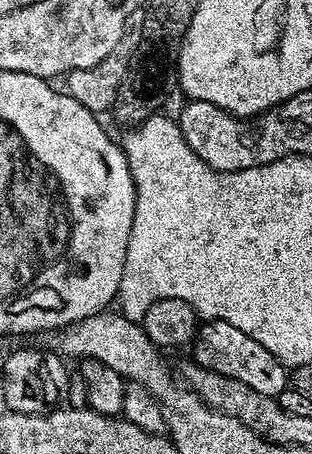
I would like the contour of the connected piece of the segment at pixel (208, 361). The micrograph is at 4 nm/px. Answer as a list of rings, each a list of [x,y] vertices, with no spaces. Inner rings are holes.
[[[210,320],[201,323],[196,329],[196,338],[190,345],[191,359],[201,364],[206,370],[214,370],[214,374],[226,374],[226,378],[238,378],[250,390],[258,390],[258,394],[279,397],[290,384],[290,372],[285,364],[278,362],[266,346],[261,346],[250,338],[250,334],[242,334],[230,322]]]

